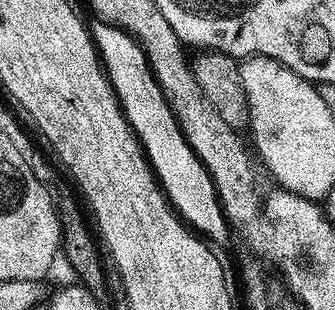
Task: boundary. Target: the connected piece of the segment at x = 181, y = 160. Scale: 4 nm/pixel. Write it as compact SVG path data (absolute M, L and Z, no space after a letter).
M98 19L92 22L89 25L90 35L102 68L166 198L186 224L203 234L212 244L226 246L231 227L221 208L213 179L186 141L173 110L159 89L146 55L125 31Z

